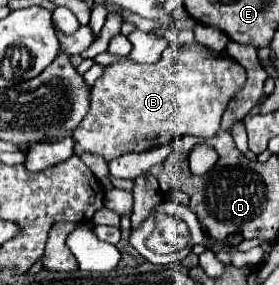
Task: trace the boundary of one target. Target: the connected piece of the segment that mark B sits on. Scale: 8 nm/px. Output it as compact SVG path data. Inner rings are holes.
M200 43L176 49L166 47L160 61L152 65L138 65L134 61L108 65L102 77L92 85L90 113L72 135L76 141L74 151L104 188L111 190L113 185L107 163L112 159L172 143L182 135L194 135L200 139L214 137L220 129L220 117L226 103L244 81L246 71L240 63L225 53L213 55L212 49ZM114 89L120 91L114 93Z

